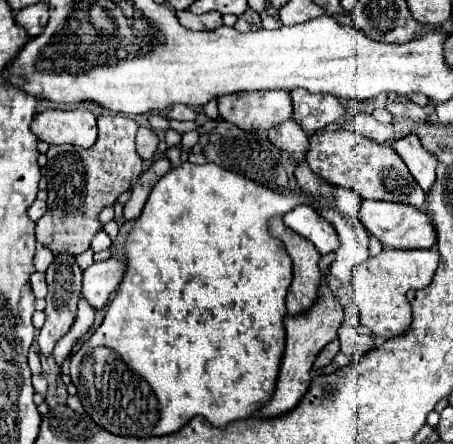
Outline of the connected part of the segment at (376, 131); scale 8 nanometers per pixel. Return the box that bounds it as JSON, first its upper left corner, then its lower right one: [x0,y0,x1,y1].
[341,113,393,143]

